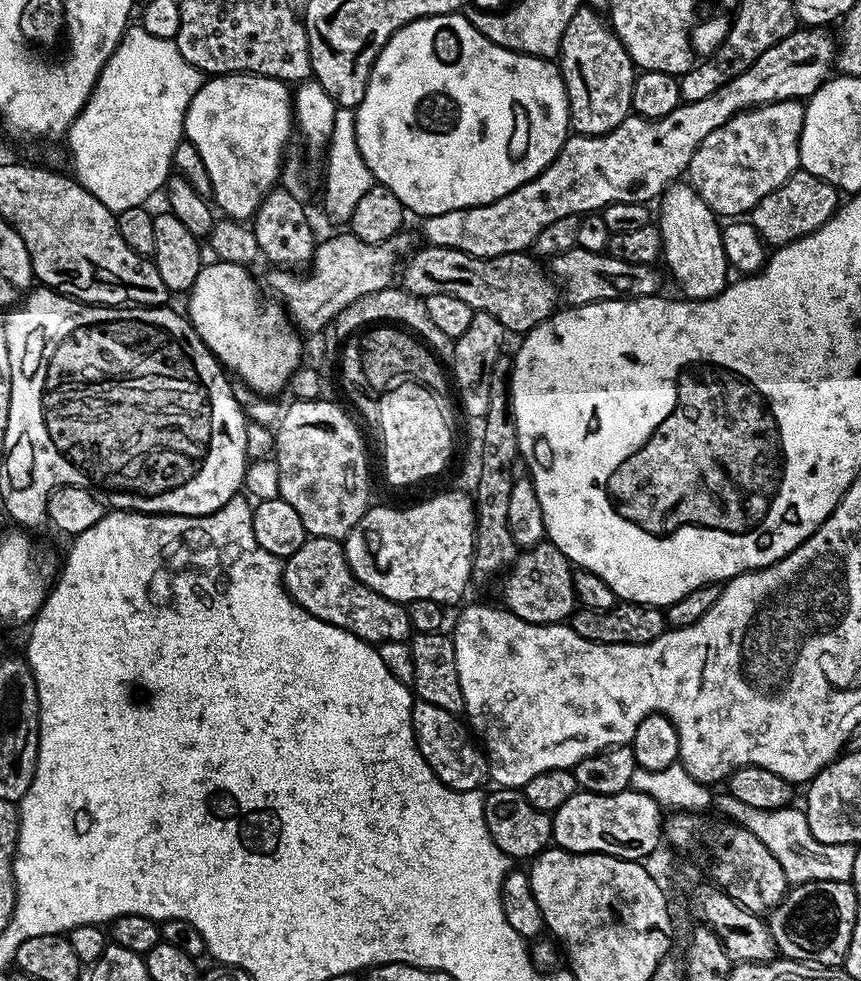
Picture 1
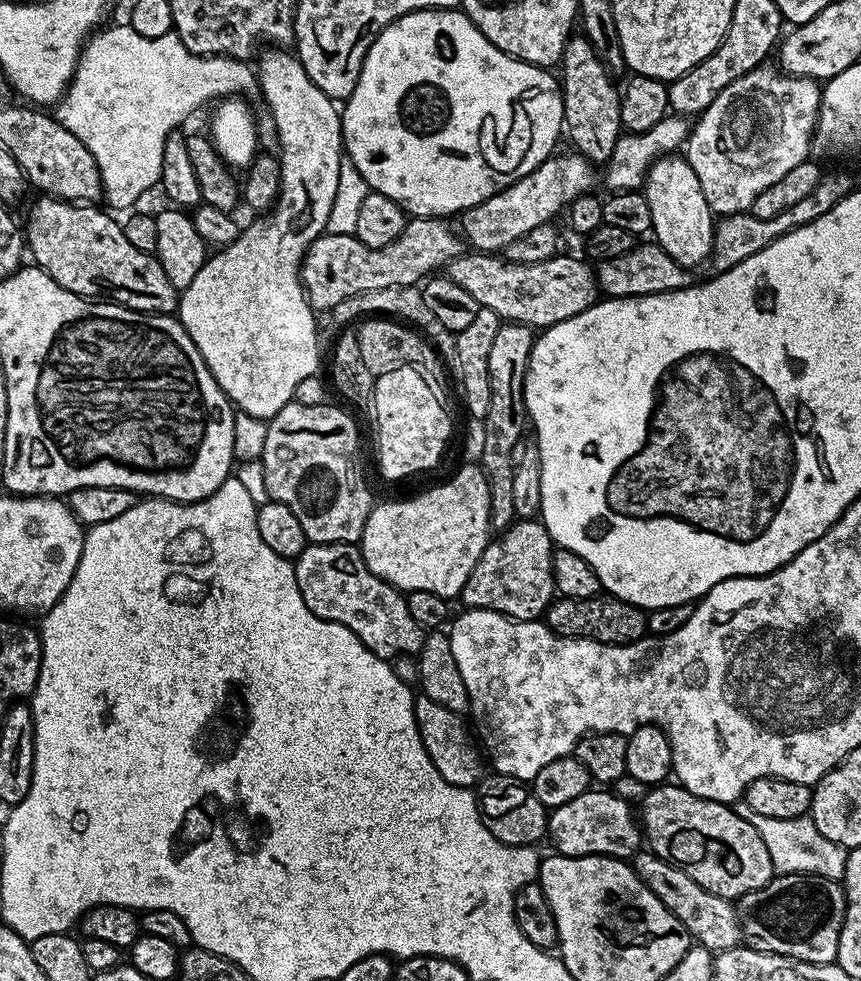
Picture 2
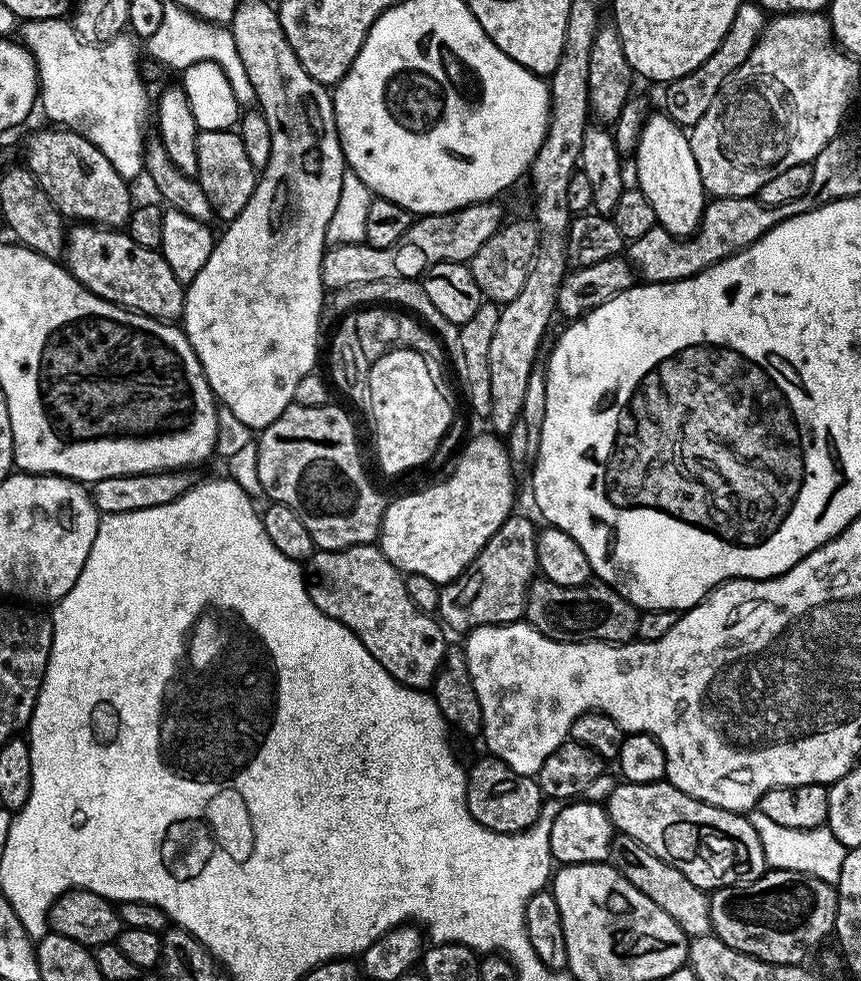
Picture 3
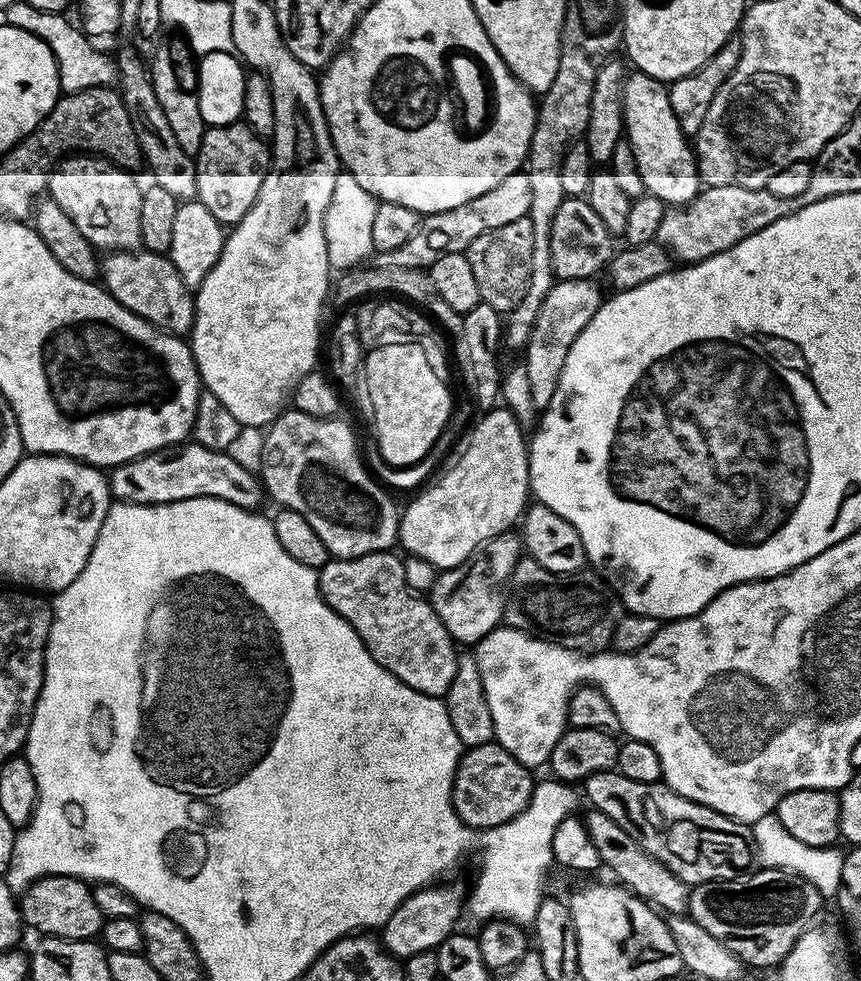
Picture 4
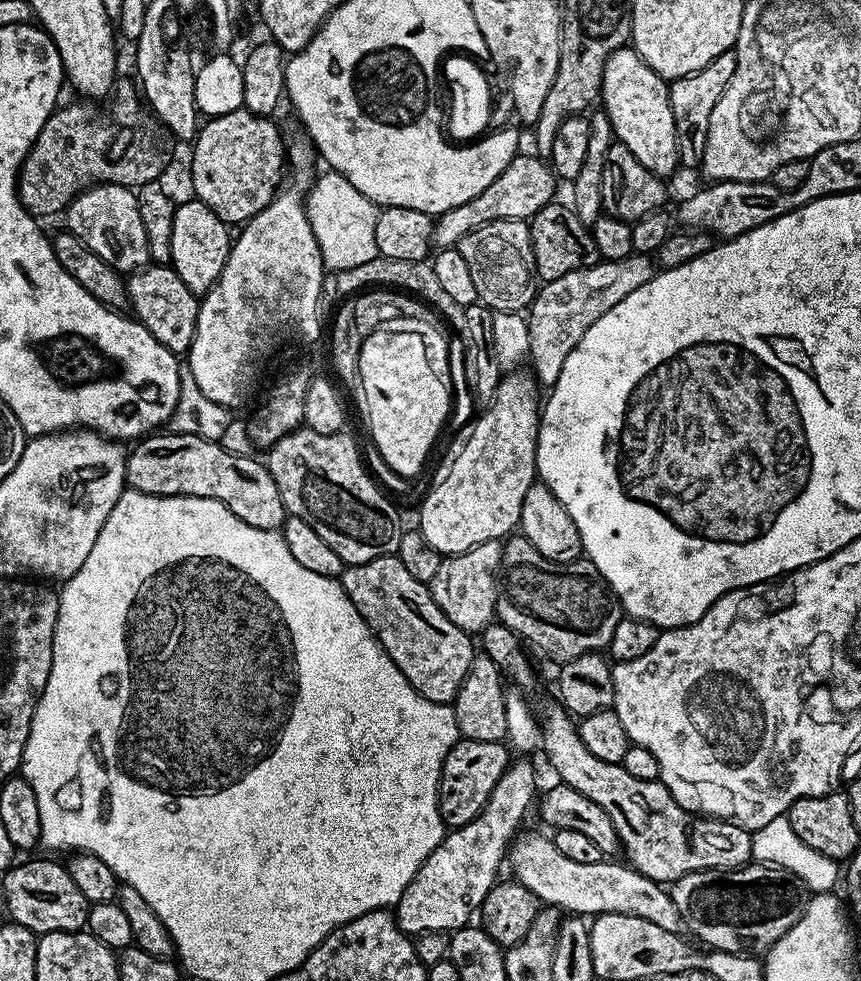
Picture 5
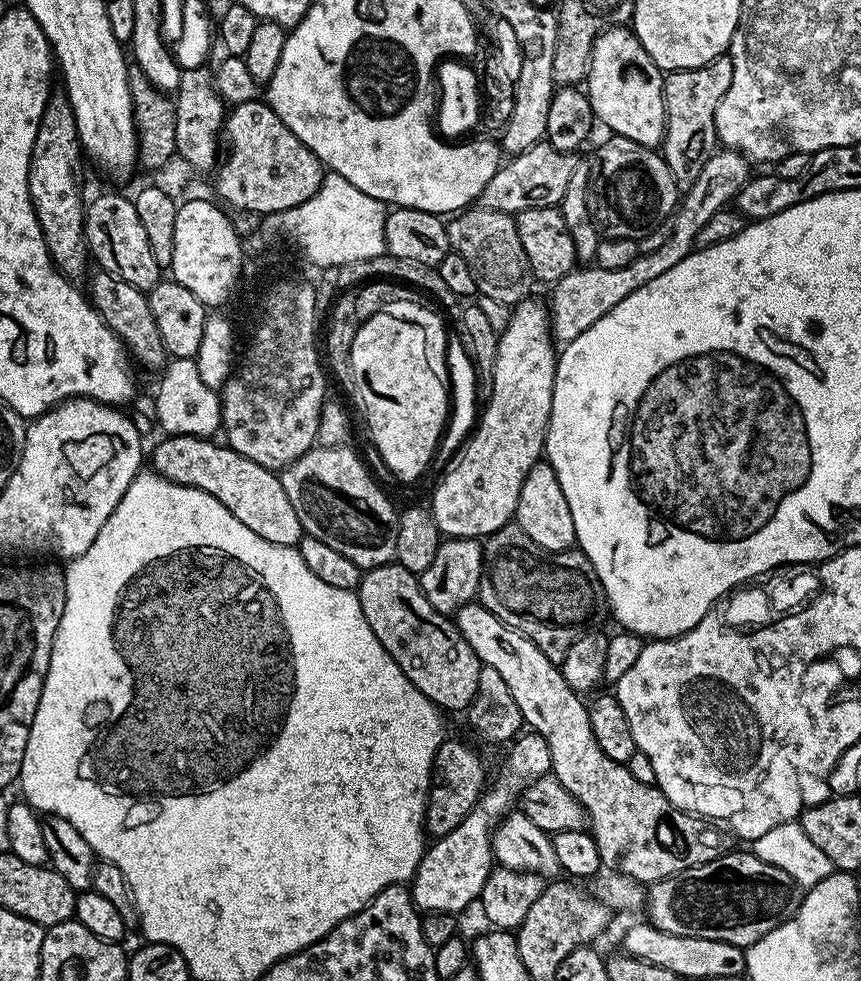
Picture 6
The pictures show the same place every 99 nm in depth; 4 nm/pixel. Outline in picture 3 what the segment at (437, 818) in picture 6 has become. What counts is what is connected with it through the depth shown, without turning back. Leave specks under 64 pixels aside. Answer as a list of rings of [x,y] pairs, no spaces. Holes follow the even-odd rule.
[[[491,754],[485,755],[485,757],[485,760],[478,761],[466,772],[470,814],[474,814],[474,818],[482,826],[495,832],[526,831],[540,817],[540,808],[546,797],[541,794],[533,777],[523,776],[510,770],[510,766],[506,766],[506,762],[497,760]]]

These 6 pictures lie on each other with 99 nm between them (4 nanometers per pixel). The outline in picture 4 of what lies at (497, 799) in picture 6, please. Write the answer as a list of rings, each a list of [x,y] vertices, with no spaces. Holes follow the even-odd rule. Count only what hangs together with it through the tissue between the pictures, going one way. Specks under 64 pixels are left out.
[[[437,882],[416,892],[403,900],[394,914],[390,914],[388,921],[382,925],[384,951],[402,962],[410,958],[410,954],[422,954],[439,948],[447,936],[457,931],[460,911],[463,913],[466,908],[466,892],[456,884],[444,883],[448,882]]]

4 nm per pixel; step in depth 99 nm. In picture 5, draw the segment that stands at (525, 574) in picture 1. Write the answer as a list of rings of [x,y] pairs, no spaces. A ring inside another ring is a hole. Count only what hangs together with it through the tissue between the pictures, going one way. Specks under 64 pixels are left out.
[[[498,540],[482,542],[457,556],[445,556],[440,561],[434,578],[430,581],[432,597],[436,605],[458,626],[469,634],[483,633],[496,616],[498,573],[502,562],[503,543]]]

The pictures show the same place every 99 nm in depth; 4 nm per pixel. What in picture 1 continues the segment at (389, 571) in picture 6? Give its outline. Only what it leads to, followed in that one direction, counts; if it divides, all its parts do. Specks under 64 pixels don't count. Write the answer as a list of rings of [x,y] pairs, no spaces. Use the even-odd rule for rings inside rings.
[[[309,536],[294,554],[287,556],[283,566],[284,588],[291,594],[292,601],[322,622],[345,628],[373,646],[380,646],[383,640],[407,641],[413,635],[407,607],[358,582],[346,562],[341,541]]]

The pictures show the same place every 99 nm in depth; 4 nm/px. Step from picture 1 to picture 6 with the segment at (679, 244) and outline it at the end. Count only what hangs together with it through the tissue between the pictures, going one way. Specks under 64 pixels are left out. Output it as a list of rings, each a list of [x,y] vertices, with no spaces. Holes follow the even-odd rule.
[[[621,26],[608,28],[594,42],[592,61],[588,67],[586,91],[590,98],[590,106],[594,110],[597,121],[605,124],[609,133],[630,138],[630,142],[638,142],[647,148],[656,148],[664,143],[664,77],[665,73],[646,54],[646,46],[636,37],[631,27]]]

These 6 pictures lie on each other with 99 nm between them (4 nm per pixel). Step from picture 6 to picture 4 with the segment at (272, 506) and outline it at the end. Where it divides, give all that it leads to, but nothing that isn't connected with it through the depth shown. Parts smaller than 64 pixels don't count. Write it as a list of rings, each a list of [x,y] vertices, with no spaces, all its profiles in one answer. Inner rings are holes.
[[[185,442],[174,444],[171,448],[163,448],[145,456],[134,458],[107,473],[108,490],[113,501],[122,504],[169,504],[175,500],[189,500],[190,498],[218,498],[230,502],[239,508],[249,510],[259,509],[259,504],[266,500],[264,485],[257,473],[246,470],[238,462],[228,456],[227,451],[215,452],[207,449],[203,444]]]

